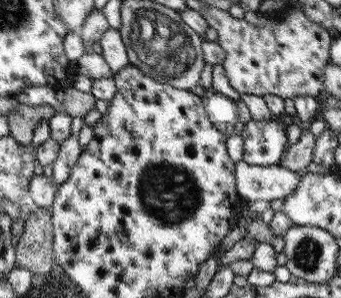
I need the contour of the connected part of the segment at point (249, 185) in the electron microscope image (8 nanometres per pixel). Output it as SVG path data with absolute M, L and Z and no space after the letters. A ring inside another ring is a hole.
M244 160L236 164L236 182L240 196L251 203L278 200L292 194L300 174L281 166L253 166Z

